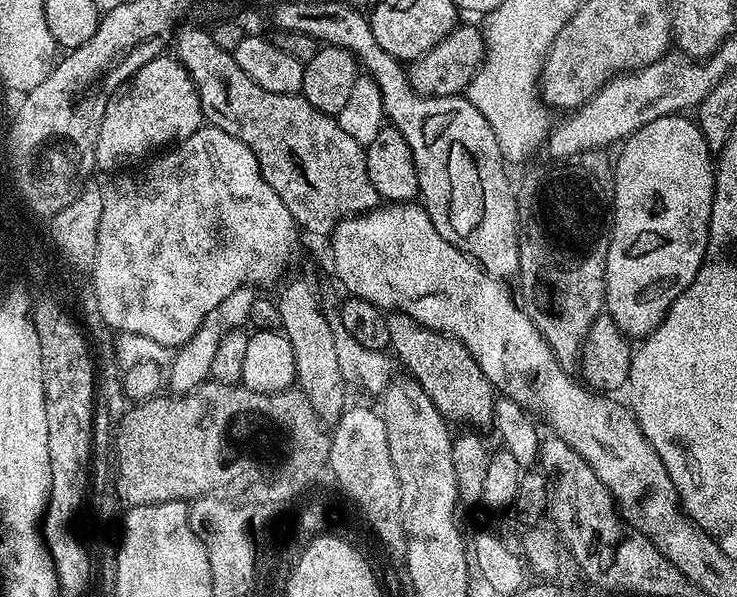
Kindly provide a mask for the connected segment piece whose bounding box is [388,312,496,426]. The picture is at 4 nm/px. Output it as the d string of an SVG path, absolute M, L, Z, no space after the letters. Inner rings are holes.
M392 312L388 316L388 325L390 348L392 352L396 351L395 359L400 359L408 367L407 375L427 392L447 421L464 422L466 426L486 426L491 423L495 391L464 344L442 332L431 332L430 329L423 328L414 318L401 312Z

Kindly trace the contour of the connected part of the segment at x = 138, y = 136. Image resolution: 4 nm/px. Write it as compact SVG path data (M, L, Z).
M161 54L146 62L127 81L123 91L105 103L103 110L104 124L96 143L96 167L101 173L112 172L108 174L120 174L147 161L157 150L190 138L205 123L198 90L188 71L172 54Z

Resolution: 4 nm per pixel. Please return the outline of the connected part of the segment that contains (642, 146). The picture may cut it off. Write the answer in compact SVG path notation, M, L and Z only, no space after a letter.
M684 114L675 116L663 116L654 118L654 122L646 122L627 140L619 145L620 157L615 157L614 171L616 181L614 182L614 202L612 203L612 237L610 246L606 254L606 290L604 291L604 302L607 315L614 318L621 332L629 338L643 338L663 322L665 314L670 310L670 306L694 282L698 270L704 261L706 246L708 245L708 227L710 226L710 210L712 209L712 199L714 198L714 186L716 185L716 174L714 171L714 156L708 150L708 143L702 134L699 123L695 119Z

